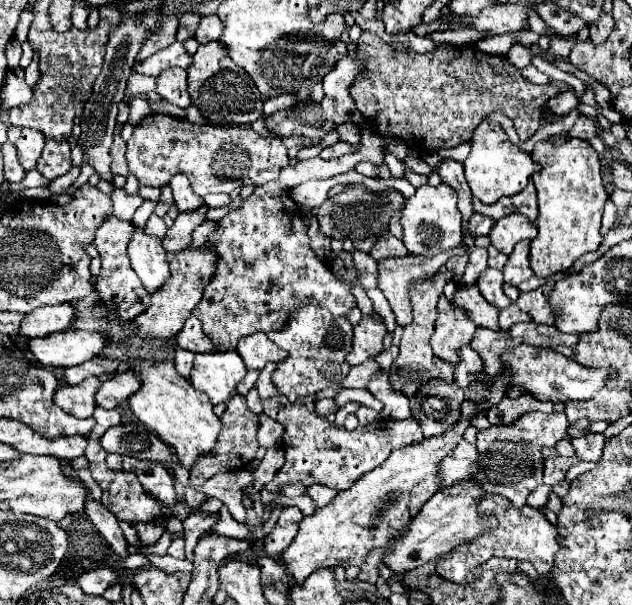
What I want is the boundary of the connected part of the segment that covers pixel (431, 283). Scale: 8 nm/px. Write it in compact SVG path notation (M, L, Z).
M446 271L446 273L438 273L434 277L428 277L424 283L416 283L416 287L412 287L412 293L410 293L412 323L408 323L404 327L404 335L402 335L400 345L398 345L400 353L398 353L396 361L390 367L392 387L398 389L400 393L404 393L406 397L412 397L420 385L424 385L430 379L438 377L438 371L434 369L434 363L432 363L434 353L432 353L432 347L430 347L430 335L432 335L432 329L434 329L434 323L436 323L438 297L442 295L442 289L450 279L452 279L452 273Z

